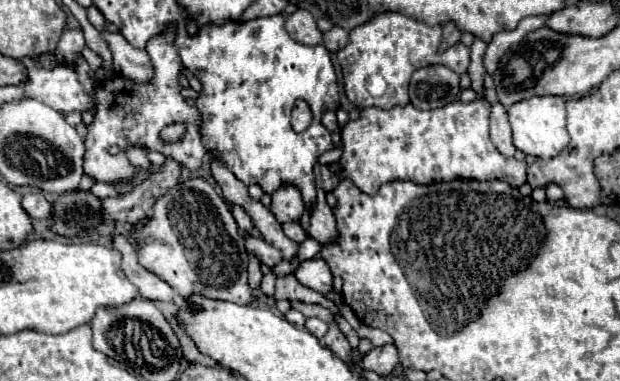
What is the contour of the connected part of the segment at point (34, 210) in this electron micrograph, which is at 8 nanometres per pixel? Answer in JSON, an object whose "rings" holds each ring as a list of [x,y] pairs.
{"rings":[[[25,194],[23,196],[23,208],[27,210],[27,214],[35,220],[43,220],[43,218],[51,218],[53,214],[53,206],[51,202],[41,194]]]}

